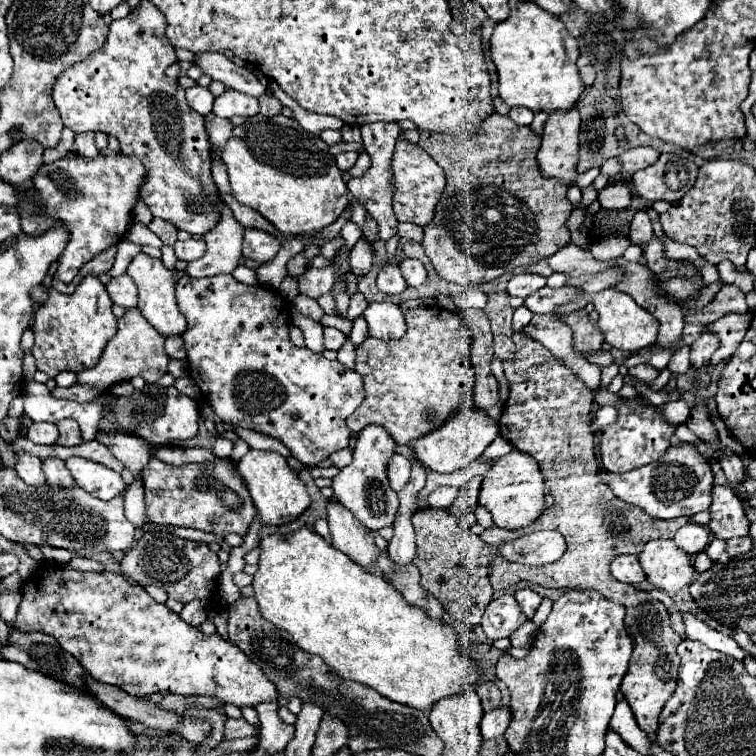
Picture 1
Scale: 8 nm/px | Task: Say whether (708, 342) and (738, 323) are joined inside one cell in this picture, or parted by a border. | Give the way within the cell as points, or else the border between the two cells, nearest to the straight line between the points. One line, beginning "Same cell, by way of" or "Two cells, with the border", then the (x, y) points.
Two cells, with the border (710, 327), (711, 330), (720, 338), (718, 350), (712, 355), (709, 364), (710, 367)

